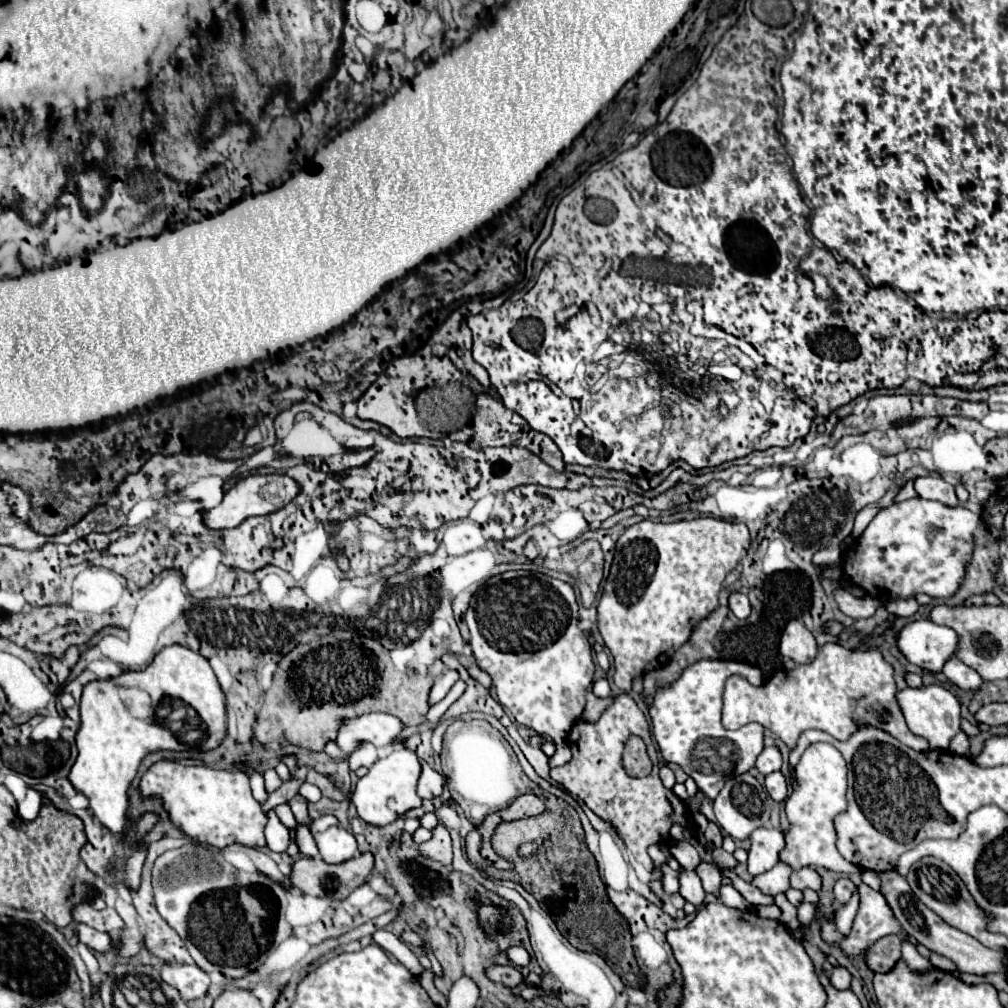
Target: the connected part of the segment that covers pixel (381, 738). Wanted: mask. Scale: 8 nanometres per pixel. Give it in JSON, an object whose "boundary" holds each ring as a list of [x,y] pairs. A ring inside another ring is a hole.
{"boundary":[[[368,713],[356,719],[346,719],[336,737],[342,755],[348,757],[360,741],[372,741],[376,747],[388,747],[400,739],[404,725],[398,717],[388,713]]]}

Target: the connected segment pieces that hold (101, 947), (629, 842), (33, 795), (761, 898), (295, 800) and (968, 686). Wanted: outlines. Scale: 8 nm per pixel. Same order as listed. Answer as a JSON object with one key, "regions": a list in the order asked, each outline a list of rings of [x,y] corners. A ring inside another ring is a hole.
{"regions":[[[[76,923],[74,931],[76,931],[76,935],[78,935],[80,943],[88,945],[88,947],[90,947],[90,949],[94,949],[94,951],[104,953],[104,951],[108,951],[108,949],[110,949],[110,945],[112,945],[112,939],[110,939],[110,935],[108,935],[108,933],[100,933],[100,931],[96,931],[96,929],[92,929],[92,927],[88,927],[88,925],[84,925],[84,923]]],[[[622,693],[614,697],[614,703],[602,713],[596,723],[578,721],[568,735],[568,745],[572,749],[572,759],[562,767],[550,769],[552,781],[584,801],[586,807],[590,807],[600,819],[608,821],[616,829],[628,851],[634,855],[634,859],[652,869],[648,847],[660,845],[666,839],[670,841],[670,827],[674,823],[690,827],[690,813],[686,803],[680,801],[670,789],[666,789],[658,777],[658,751],[652,743],[644,713],[638,709],[628,693]],[[630,735],[638,735],[644,739],[648,755],[654,763],[652,773],[644,779],[628,777],[622,767],[622,749]]],[[[28,789],[26,793],[26,799],[22,803],[18,803],[18,815],[24,819],[24,821],[34,821],[38,817],[38,811],[42,807],[42,797],[38,791],[34,789]]],[[[722,871],[722,875],[730,877],[732,879],[732,885],[752,903],[752,905],[772,905],[774,903],[774,897],[772,895],[764,895],[760,889],[756,889],[754,885],[742,881],[738,875],[734,875],[732,871]]],[[[296,794],[289,802],[290,808],[299,824],[305,825],[305,817],[309,817],[305,812],[306,799],[300,794]]],[[[952,657],[952,659],[944,665],[944,671],[942,671],[942,673],[946,675],[946,679],[948,679],[952,685],[956,685],[956,687],[960,687],[960,689],[964,689],[964,691],[978,691],[980,685],[984,683],[982,677],[980,677],[972,667],[964,665],[958,657]]]]}

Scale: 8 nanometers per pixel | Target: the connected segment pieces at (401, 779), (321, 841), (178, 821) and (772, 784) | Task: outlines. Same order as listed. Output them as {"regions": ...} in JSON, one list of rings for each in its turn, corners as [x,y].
{"regions":[[[[398,747],[386,757],[378,759],[370,771],[356,783],[352,793],[352,803],[358,809],[358,815],[370,825],[388,825],[396,821],[406,811],[420,807],[422,799],[416,793],[416,783],[420,777],[420,761],[414,751],[406,747]]],[[[324,815],[310,819],[306,825],[310,827],[316,847],[326,863],[344,863],[356,855],[358,847],[354,835],[340,827],[336,817]]],[[[160,761],[146,771],[140,781],[140,791],[144,797],[158,795],[164,801],[172,823],[194,841],[208,843],[220,849],[230,843],[242,843],[248,847],[266,845],[266,815],[262,813],[260,803],[252,797],[250,781],[244,773],[228,773],[202,765]]],[[[780,771],[766,775],[766,791],[774,801],[782,803],[788,797],[788,779]]]]}

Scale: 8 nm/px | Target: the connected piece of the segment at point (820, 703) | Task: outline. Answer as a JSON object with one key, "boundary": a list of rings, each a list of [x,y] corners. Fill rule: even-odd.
{"boundary":[[[826,643],[812,663],[798,665],[792,671],[778,671],[762,687],[752,687],[738,675],[728,679],[724,689],[722,723],[726,729],[760,723],[764,729],[778,735],[788,747],[794,747],[800,733],[808,729],[822,729],[834,739],[846,741],[866,719],[866,725],[878,727],[910,749],[926,753],[928,743],[908,731],[896,693],[894,669],[876,649],[850,651],[840,643]]]}

